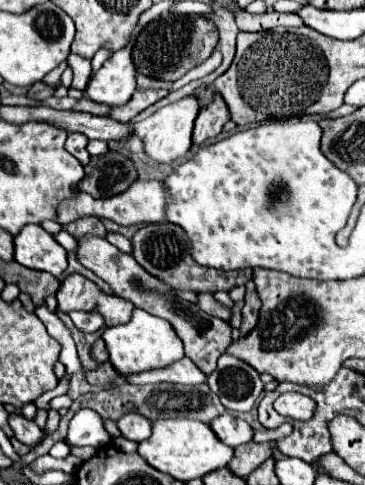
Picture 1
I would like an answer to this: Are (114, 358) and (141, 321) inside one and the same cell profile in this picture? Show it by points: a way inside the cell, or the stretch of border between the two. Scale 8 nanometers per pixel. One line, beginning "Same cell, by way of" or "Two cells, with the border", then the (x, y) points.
Same cell, by way of (114, 352), (141, 343)

